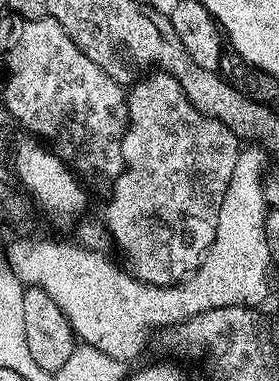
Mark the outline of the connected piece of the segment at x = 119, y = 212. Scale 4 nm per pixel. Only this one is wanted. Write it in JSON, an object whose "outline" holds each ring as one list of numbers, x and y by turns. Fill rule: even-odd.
{"outline":[[150,72,141,80,135,81,128,90,126,117,128,121,126,132,122,136,120,155,120,162,122,161,126,165,126,171,115,180,114,191,111,192,110,199,106,202,106,230,114,237,119,252,126,257,125,265,134,277,153,286,177,286,187,281,190,275,201,266,203,258,210,250,212,240,216,236,216,220,220,216,220,204,224,204,224,192,228,192,228,180,232,180,232,172,236,168,240,140,224,124,220,124,220,120,204,116,204,112,196,109,188,100,188,96,184,96,180,84,171,74]]}

